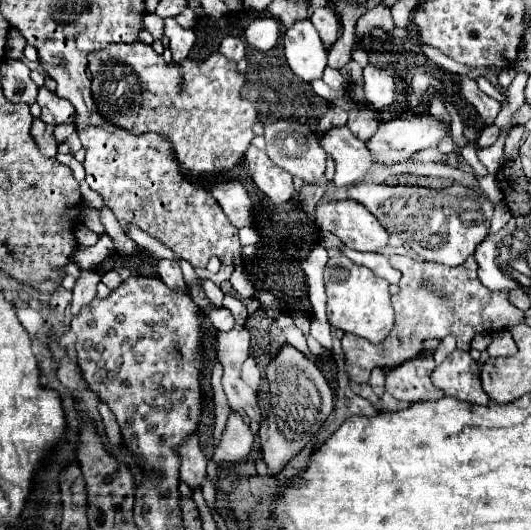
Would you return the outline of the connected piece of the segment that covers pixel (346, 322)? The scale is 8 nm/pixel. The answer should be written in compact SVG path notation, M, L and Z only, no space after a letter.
M343 254L329 258L323 272L323 280L325 280L325 292L327 292L327 318L331 326L343 332L361 336L373 344L379 344L387 338L387 334L395 324L387 280L375 276L369 268L351 262Z

